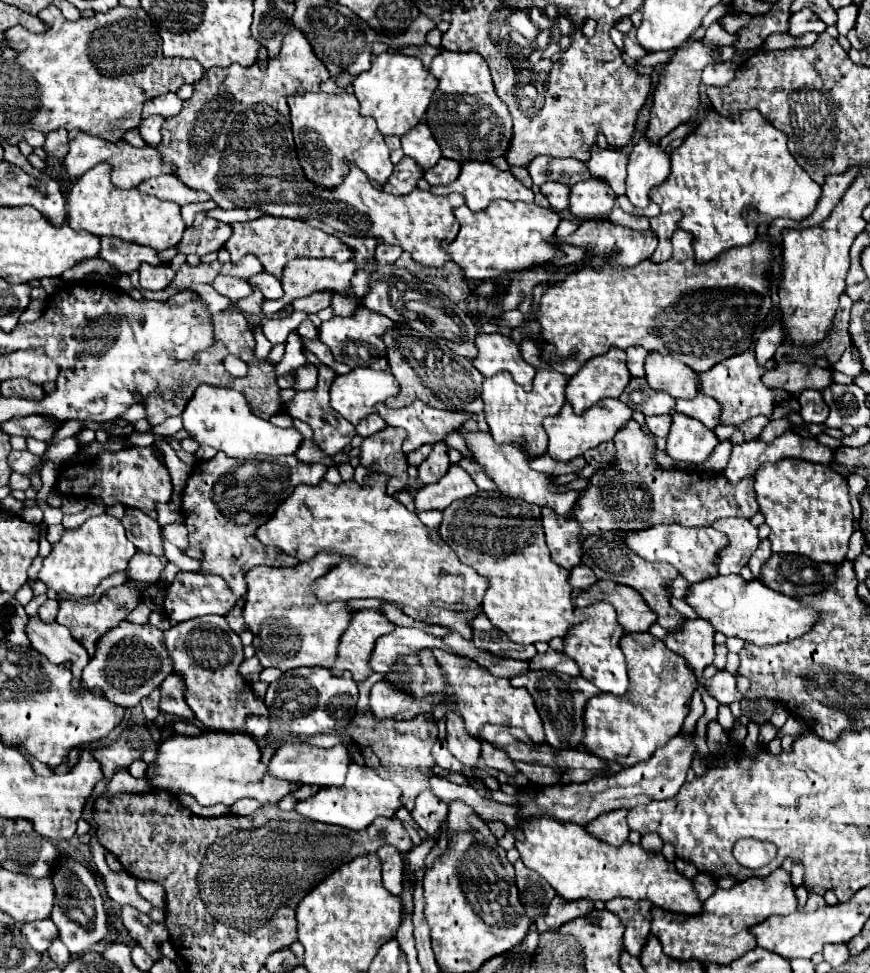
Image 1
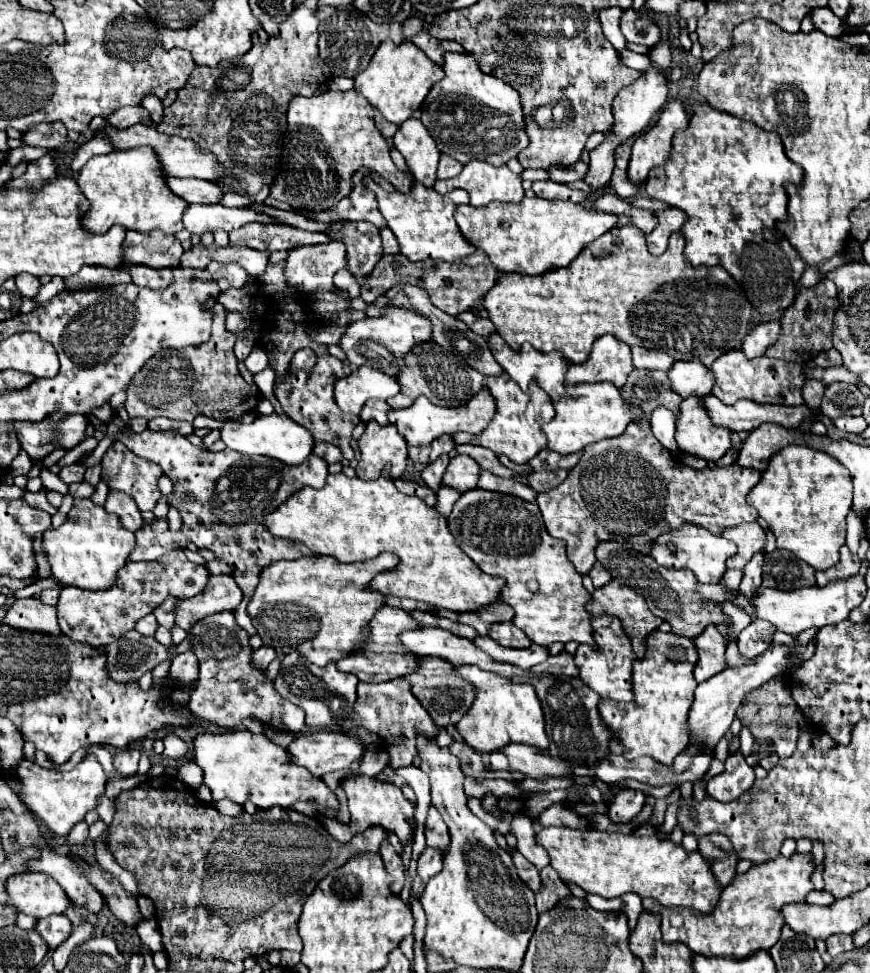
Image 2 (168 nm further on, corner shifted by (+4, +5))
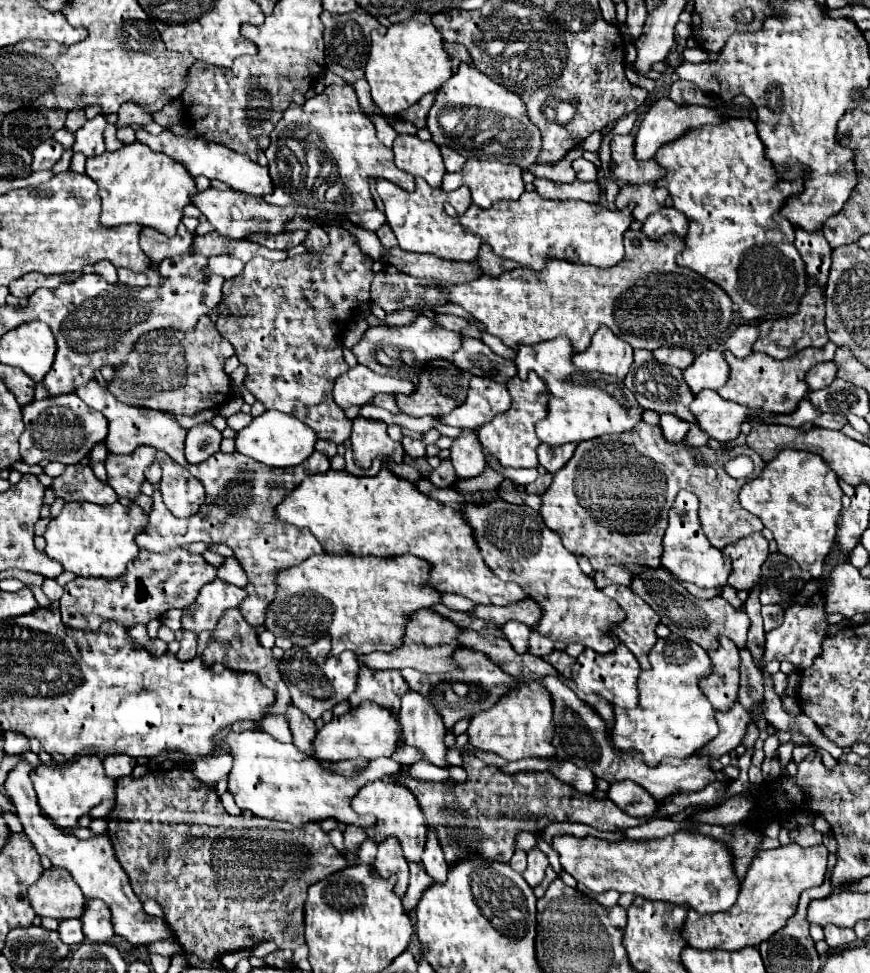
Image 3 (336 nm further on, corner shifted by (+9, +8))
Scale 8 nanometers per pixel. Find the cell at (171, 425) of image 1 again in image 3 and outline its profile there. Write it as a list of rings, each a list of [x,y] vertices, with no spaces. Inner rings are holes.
[[[238,412],[235,415],[232,415],[227,418],[227,427],[239,431],[243,429],[244,427],[248,426],[253,417],[251,414],[245,414],[243,412]]]

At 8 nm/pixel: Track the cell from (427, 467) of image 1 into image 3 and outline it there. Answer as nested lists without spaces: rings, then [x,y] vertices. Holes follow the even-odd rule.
[[[443,460],[441,466],[431,472],[429,480],[431,480],[437,488],[447,488],[447,486],[453,486],[455,482],[459,482],[459,480],[455,478],[455,468],[451,466],[449,460]]]

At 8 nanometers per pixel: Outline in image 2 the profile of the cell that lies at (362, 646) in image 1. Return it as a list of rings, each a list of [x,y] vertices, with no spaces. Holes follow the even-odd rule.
[[[384,605],[384,609],[378,609],[374,613],[372,621],[368,623],[366,649],[360,649],[360,651],[350,653],[348,657],[340,659],[336,663],[336,667],[340,671],[354,673],[358,677],[358,681],[364,681],[364,683],[384,683],[384,681],[390,681],[390,679],[396,679],[396,677],[404,677],[404,675],[412,673],[412,669],[416,669],[416,659],[420,655],[414,655],[408,649],[404,649],[398,641],[398,635],[402,631],[410,631],[410,629],[416,629],[416,627],[420,627],[420,625],[416,621],[412,621],[406,611]]]

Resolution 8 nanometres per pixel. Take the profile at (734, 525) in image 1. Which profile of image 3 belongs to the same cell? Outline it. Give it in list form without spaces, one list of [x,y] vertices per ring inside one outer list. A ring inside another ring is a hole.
[[[751,534],[723,550],[731,560],[733,572],[729,576],[729,586],[735,590],[753,590],[761,584],[761,566],[767,560],[767,540],[761,534]]]

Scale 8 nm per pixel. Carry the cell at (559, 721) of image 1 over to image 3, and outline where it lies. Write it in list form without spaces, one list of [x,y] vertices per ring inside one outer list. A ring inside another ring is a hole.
[[[555,676],[543,678],[543,684],[553,694],[553,720],[557,726],[553,746],[557,748],[559,758],[563,758],[579,768],[589,768],[589,770],[593,770],[593,774],[597,778],[603,778],[607,782],[631,780],[631,782],[643,786],[651,796],[661,798],[661,800],[671,796],[675,790],[697,792],[697,790],[703,790],[707,784],[715,782],[715,774],[713,774],[709,758],[699,758],[699,756],[683,758],[683,760],[681,758],[665,758],[657,768],[649,768],[643,762],[639,762],[641,756],[637,752],[633,752],[633,754],[615,752],[615,748],[607,742],[605,722],[591,706],[581,702],[577,698],[577,694]]]

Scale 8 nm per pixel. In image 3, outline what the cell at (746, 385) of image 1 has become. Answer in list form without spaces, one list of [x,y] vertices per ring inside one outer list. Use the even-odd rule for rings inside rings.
[[[827,342],[823,348],[807,348],[785,360],[775,360],[767,354],[757,354],[757,352],[749,354],[747,358],[735,358],[731,352],[725,352],[725,358],[731,366],[731,376],[727,384],[717,392],[725,400],[743,404],[751,410],[763,410],[767,414],[791,414],[797,410],[799,402],[809,392],[809,386],[805,382],[807,370],[819,362],[825,362],[827,358],[833,360],[836,350],[837,346],[833,342]]]

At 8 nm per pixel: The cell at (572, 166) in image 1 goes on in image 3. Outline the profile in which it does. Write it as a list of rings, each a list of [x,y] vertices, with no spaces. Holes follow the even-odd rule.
[[[577,158],[573,162],[573,170],[577,172],[577,178],[583,182],[595,182],[597,180],[597,168],[585,158]]]

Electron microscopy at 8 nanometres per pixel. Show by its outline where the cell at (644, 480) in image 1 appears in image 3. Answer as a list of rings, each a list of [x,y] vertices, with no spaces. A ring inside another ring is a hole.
[[[639,422],[633,430],[625,434],[607,434],[595,440],[579,442],[573,458],[553,474],[553,482],[549,490],[541,496],[543,504],[539,508],[539,514],[553,532],[557,532],[563,540],[563,546],[573,552],[573,554],[583,554],[595,570],[603,570],[611,564],[617,566],[635,566],[635,572],[641,572],[643,566],[647,568],[659,568],[661,566],[661,554],[663,554],[663,534],[667,528],[667,512],[673,506],[673,500],[681,488],[687,488],[693,492],[699,502],[701,502],[701,526],[703,532],[709,534],[709,540],[715,544],[715,548],[723,550],[729,542],[737,542],[739,538],[747,538],[747,534],[761,532],[763,524],[757,516],[749,514],[747,510],[741,508],[739,504],[739,490],[743,484],[747,484],[751,478],[731,478],[725,470],[723,464],[739,454],[745,454],[753,460],[755,470],[753,476],[757,476],[765,462],[751,450],[747,444],[737,446],[729,452],[725,450],[713,450],[709,444],[695,448],[689,448],[685,442],[667,442],[663,438],[661,426],[651,426],[645,422]],[[695,456],[707,460],[711,466],[699,468],[695,464]]]

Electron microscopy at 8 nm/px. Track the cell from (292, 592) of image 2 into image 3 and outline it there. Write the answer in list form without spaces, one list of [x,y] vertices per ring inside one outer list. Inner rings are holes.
[[[321,554],[311,556],[303,564],[293,566],[277,576],[277,598],[267,608],[265,628],[275,636],[289,638],[297,646],[309,646],[319,638],[329,636],[333,656],[339,656],[345,650],[355,652],[357,656],[365,656],[371,652],[391,652],[403,644],[405,626],[413,612],[421,608],[431,608],[441,602],[439,590],[427,586],[427,574],[431,566],[415,556],[399,556],[399,558],[373,558],[373,556],[335,556]]]

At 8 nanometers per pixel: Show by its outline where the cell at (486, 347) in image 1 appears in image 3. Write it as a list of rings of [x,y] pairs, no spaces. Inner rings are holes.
[[[553,338],[533,346],[519,346],[517,350],[517,376],[524,380],[531,370],[545,382],[549,390],[547,416],[537,422],[537,436],[549,444],[559,446],[567,442],[583,442],[603,434],[629,432],[637,422],[641,422],[643,408],[635,400],[633,392],[623,386],[617,378],[607,374],[583,372],[571,362],[573,346],[569,338]]]

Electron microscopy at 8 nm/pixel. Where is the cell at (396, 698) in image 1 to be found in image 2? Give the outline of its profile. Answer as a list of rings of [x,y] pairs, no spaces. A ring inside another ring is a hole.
[[[422,657],[418,659],[418,669],[406,677],[412,685],[412,693],[416,693],[416,699],[424,705],[424,709],[430,713],[430,717],[436,721],[438,727],[456,725],[460,717],[466,713],[466,709],[472,705],[474,693],[472,687],[454,673],[454,667],[444,661],[442,657]]]

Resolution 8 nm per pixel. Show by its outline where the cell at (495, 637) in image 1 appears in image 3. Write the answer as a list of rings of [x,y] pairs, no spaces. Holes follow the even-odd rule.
[[[507,622],[503,626],[503,632],[507,636],[507,640],[513,644],[513,648],[523,654],[527,652],[527,646],[529,646],[529,634],[531,634],[531,628],[521,624],[521,622]]]

